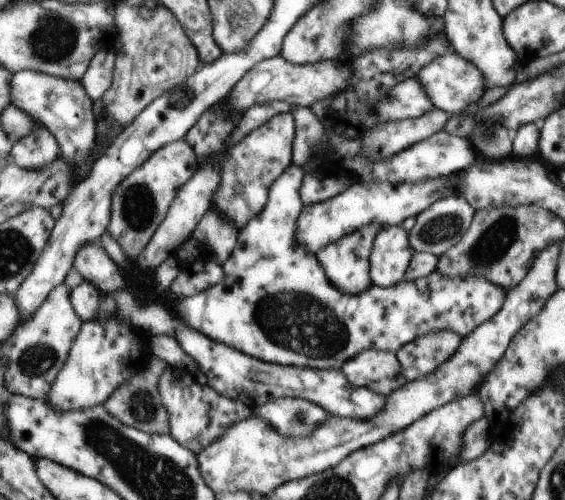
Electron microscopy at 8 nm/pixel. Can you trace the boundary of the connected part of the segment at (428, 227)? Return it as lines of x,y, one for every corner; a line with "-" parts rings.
449,196
436,201
422,214
415,216
416,223
409,231
411,248
414,252
427,252
437,257
446,254
451,247
460,242
462,235
466,234
476,211
475,207
461,196

